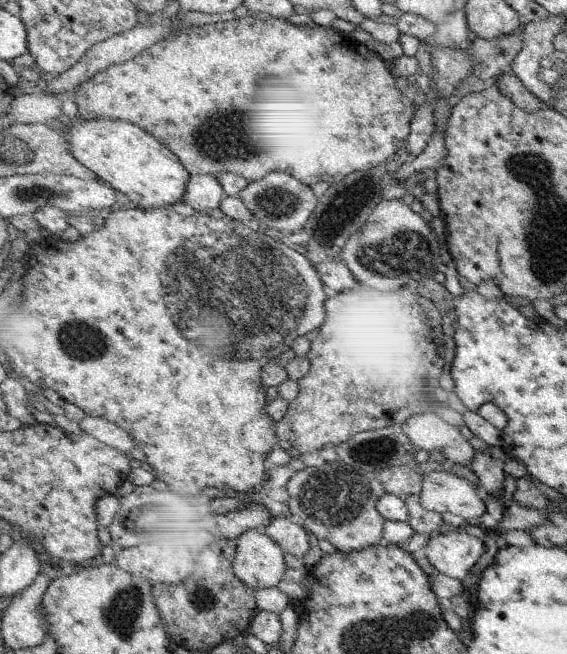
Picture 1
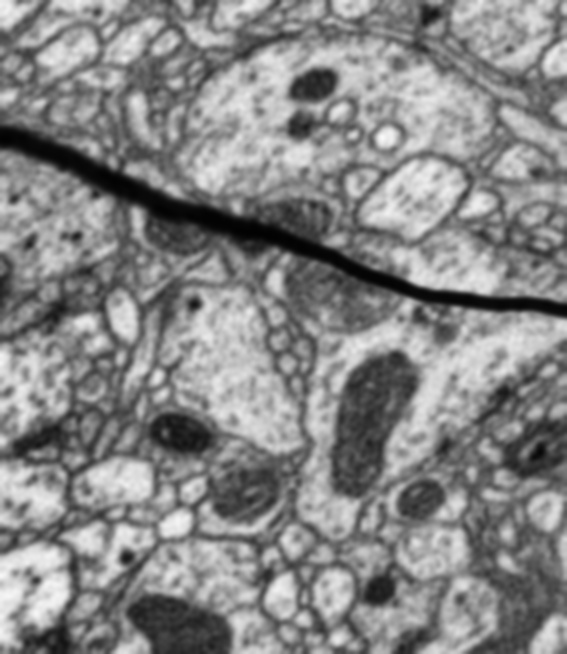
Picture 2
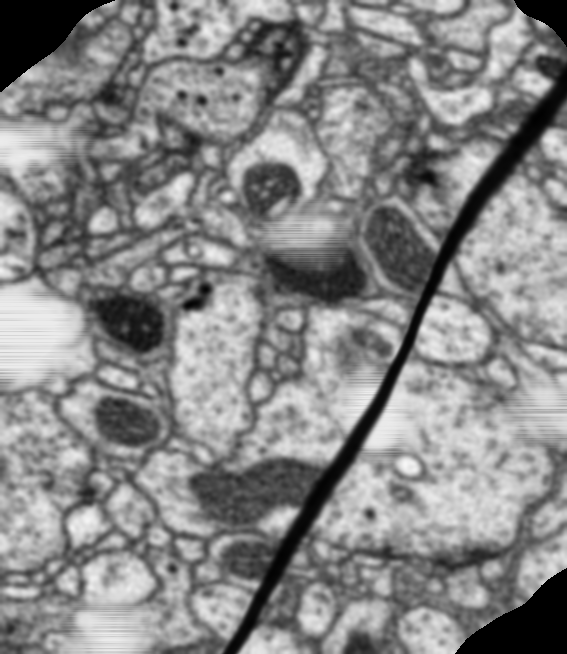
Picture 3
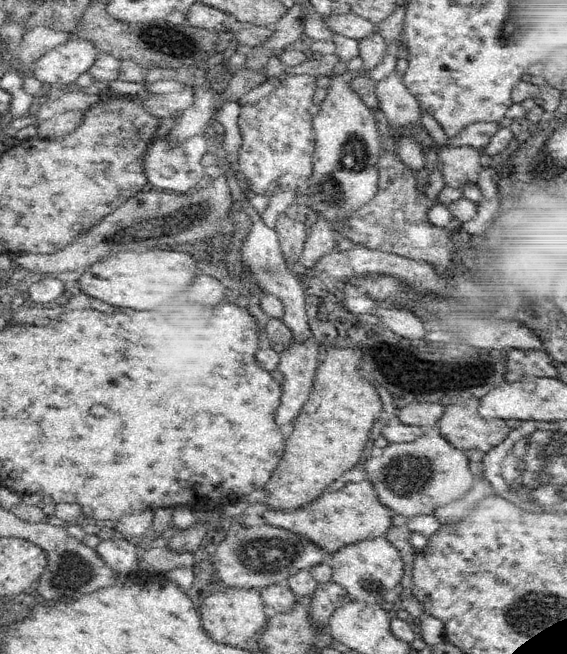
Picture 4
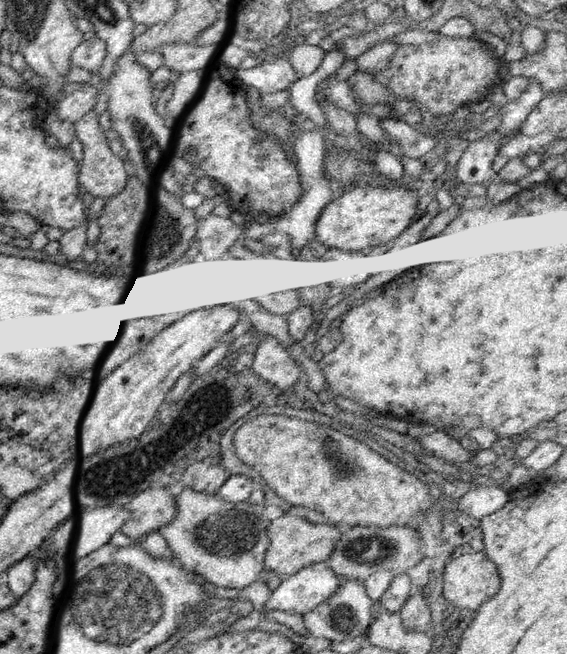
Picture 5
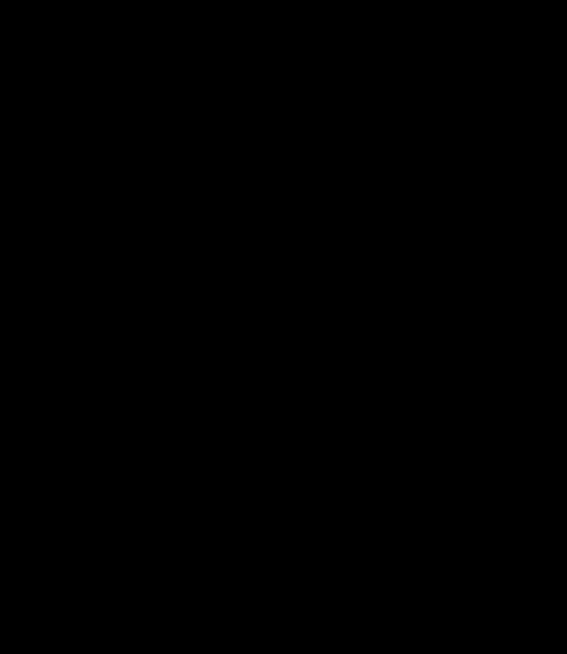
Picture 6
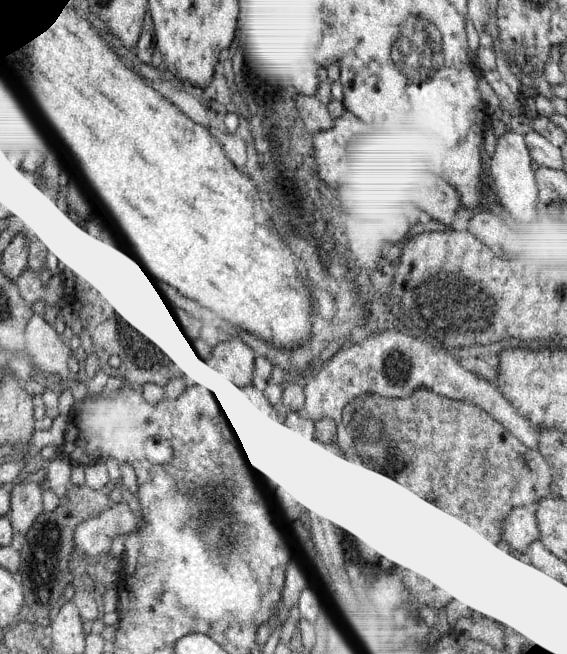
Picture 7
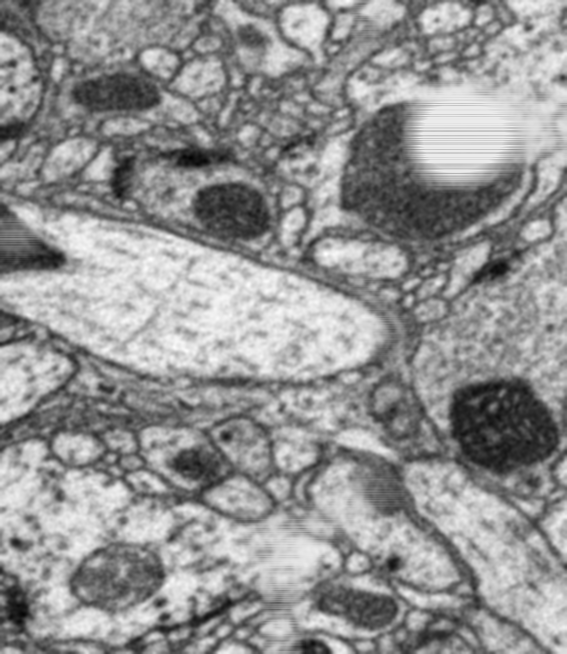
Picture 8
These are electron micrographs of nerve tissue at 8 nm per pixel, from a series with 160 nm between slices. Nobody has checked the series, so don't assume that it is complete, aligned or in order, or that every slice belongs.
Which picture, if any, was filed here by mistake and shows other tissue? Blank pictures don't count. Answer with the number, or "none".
none

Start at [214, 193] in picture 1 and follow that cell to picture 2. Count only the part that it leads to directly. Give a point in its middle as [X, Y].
[356, 183]

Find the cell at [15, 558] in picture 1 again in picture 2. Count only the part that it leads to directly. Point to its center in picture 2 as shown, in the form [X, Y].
[545, 510]

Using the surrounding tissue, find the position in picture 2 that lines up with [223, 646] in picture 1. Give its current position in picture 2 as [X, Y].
[345, 640]

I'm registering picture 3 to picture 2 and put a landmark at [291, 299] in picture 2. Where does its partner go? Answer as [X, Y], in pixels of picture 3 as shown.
[300, 328]

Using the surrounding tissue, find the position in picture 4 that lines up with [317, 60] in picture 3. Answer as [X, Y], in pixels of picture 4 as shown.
[357, 65]

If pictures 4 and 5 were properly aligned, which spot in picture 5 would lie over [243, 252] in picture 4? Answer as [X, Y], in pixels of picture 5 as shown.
[266, 221]

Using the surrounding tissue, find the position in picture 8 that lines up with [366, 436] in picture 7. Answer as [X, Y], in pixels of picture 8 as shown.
[427, 352]

